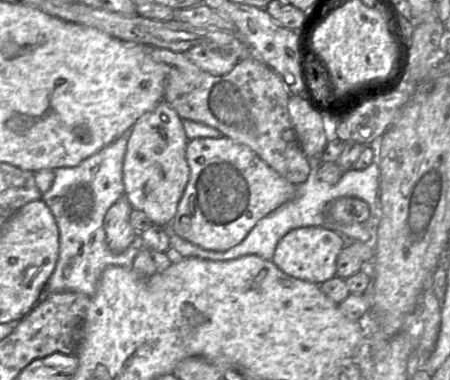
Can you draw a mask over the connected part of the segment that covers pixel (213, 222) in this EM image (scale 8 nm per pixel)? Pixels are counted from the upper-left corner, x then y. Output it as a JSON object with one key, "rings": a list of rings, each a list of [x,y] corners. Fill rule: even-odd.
{"rings":[[[231,138],[189,140],[186,159],[190,177],[172,229],[203,249],[226,251],[240,244],[262,218],[295,197],[296,185],[279,175],[250,147]]]}

